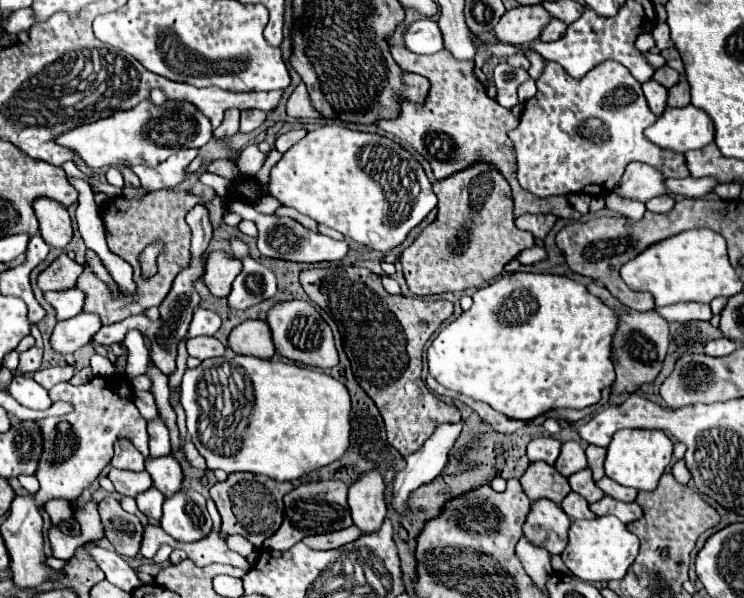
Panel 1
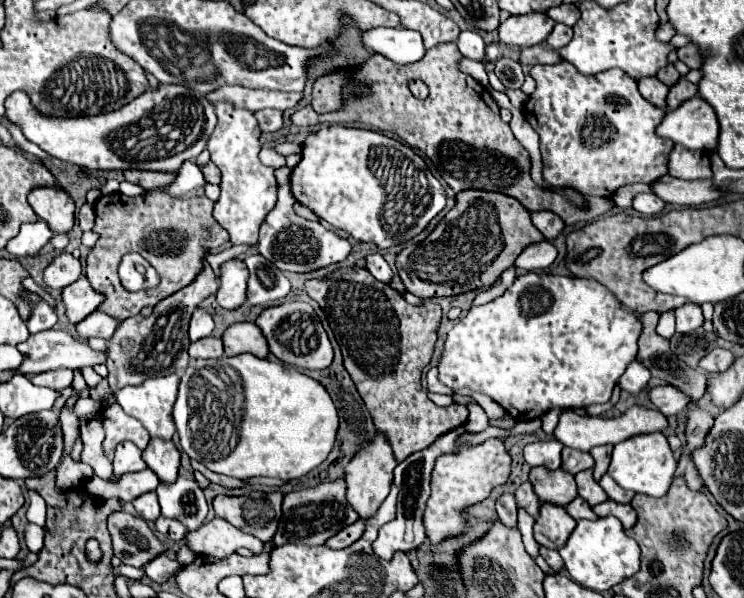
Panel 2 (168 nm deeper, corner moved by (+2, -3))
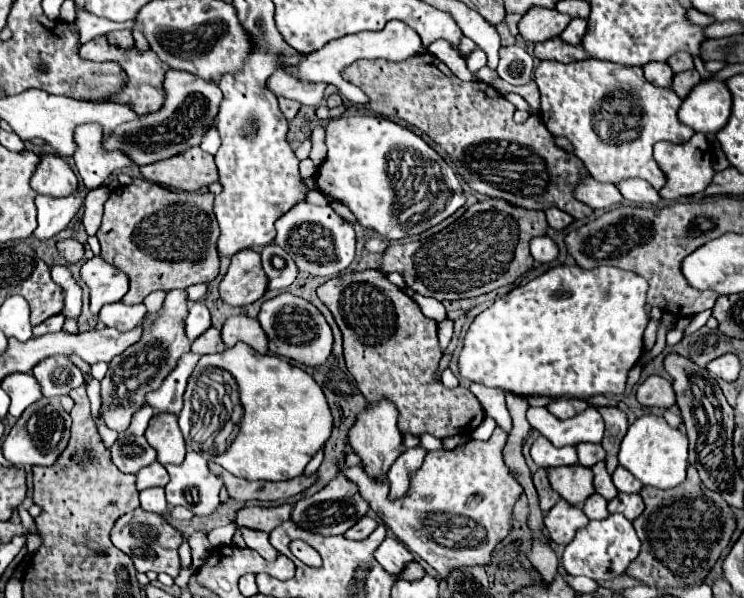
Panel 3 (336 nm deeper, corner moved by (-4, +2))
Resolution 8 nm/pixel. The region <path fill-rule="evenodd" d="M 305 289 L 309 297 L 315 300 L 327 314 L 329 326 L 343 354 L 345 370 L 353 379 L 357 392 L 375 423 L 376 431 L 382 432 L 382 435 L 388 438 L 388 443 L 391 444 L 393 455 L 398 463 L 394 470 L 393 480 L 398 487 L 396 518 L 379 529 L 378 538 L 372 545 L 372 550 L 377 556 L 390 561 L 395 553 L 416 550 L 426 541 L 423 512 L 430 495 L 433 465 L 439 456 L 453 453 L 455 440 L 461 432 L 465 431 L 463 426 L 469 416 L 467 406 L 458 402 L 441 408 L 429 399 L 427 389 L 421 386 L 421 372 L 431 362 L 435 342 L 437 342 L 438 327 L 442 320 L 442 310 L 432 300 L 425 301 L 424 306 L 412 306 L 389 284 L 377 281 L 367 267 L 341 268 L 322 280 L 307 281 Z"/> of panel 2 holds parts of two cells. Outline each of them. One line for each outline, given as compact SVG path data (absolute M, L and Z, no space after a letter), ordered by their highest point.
M367 267L341 268L322 280L307 281L305 289L309 297L327 314L329 326L343 354L345 370L353 379L357 392L375 423L376 431L388 438L397 463L403 462L410 454L431 446L439 436L464 426L469 416L466 405L455 402L441 408L429 399L427 389L421 386L421 372L431 362L437 342L437 331L442 320L440 306L432 300L425 301L424 306L412 306L389 284L377 281Z
M460 426L456 430L451 430L451 432L443 434L443 436L439 436L432 442L431 446L410 454L403 462L398 462L394 470L393 480L393 483L398 487L396 518L391 522L387 522L387 524L379 529L378 538L376 538L372 545L373 552L383 560L392 560L397 552L405 553L410 550L416 550L420 544L424 544L424 541L426 541L423 512L425 511L430 495L430 480L433 465L435 465L435 460L439 456L453 453L455 440L457 440L457 436L463 431L465 431L463 426Z

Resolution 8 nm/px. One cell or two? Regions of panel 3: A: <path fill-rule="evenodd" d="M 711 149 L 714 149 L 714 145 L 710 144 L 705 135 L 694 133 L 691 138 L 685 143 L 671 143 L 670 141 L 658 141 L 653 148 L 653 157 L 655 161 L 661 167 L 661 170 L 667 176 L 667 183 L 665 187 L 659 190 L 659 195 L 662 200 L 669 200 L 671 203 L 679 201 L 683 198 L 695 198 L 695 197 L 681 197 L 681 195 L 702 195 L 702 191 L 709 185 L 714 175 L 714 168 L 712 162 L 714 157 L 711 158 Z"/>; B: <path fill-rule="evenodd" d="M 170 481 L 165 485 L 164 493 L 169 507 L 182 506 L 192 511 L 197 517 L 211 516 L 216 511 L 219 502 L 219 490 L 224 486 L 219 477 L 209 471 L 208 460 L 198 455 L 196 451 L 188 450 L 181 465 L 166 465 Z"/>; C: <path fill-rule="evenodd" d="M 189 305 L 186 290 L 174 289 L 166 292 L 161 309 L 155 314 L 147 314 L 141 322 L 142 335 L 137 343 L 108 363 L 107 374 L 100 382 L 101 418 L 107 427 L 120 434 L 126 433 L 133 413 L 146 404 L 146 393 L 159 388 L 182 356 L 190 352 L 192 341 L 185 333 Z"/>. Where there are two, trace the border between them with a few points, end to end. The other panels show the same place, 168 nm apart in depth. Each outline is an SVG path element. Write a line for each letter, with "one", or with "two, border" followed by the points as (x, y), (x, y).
A: one
B: one
C: one

